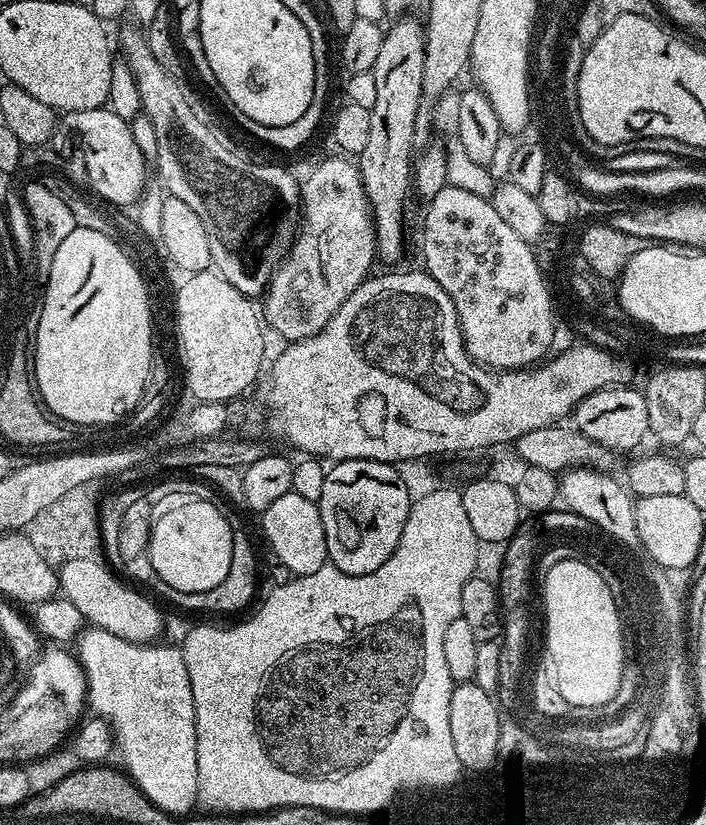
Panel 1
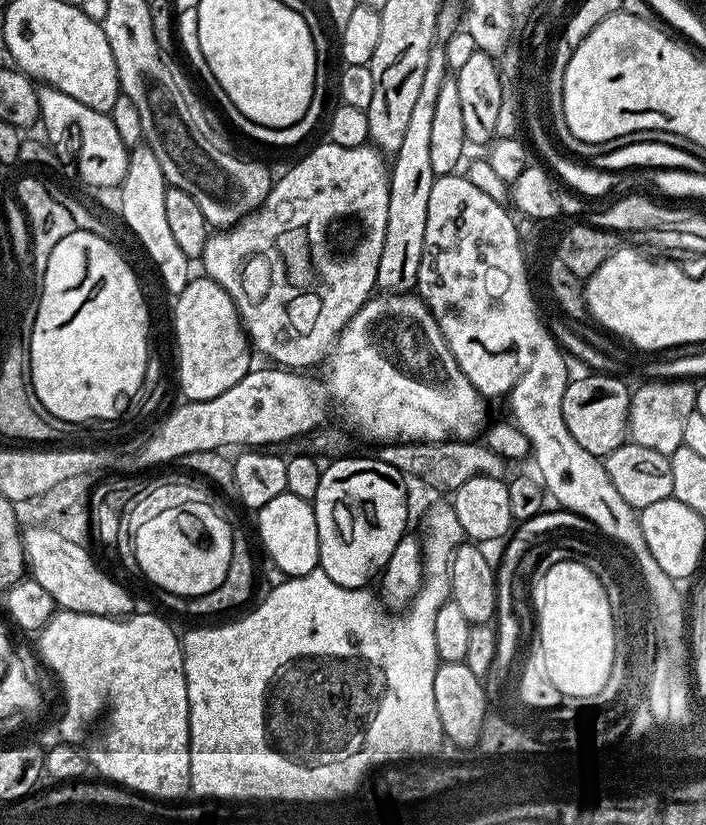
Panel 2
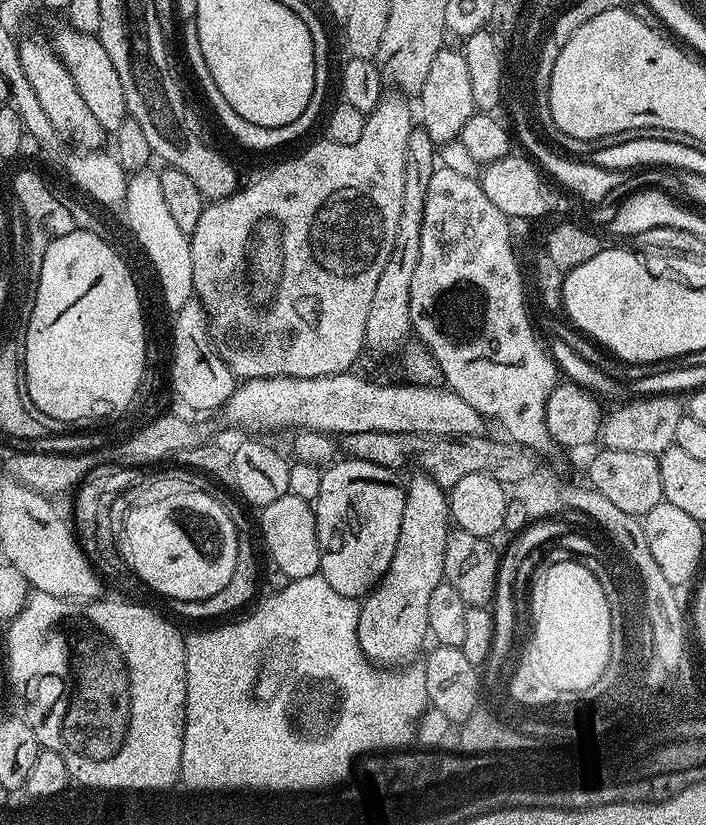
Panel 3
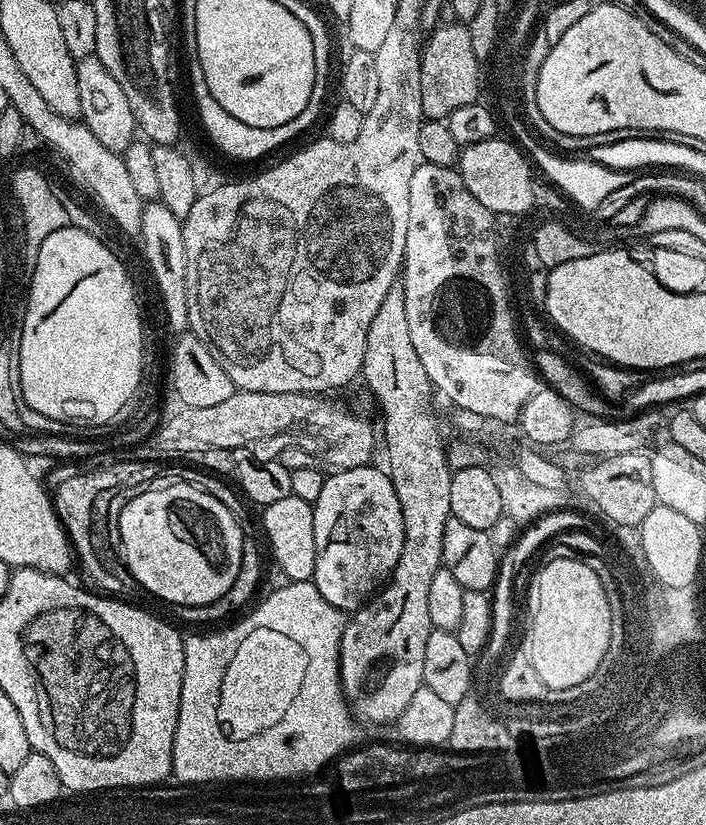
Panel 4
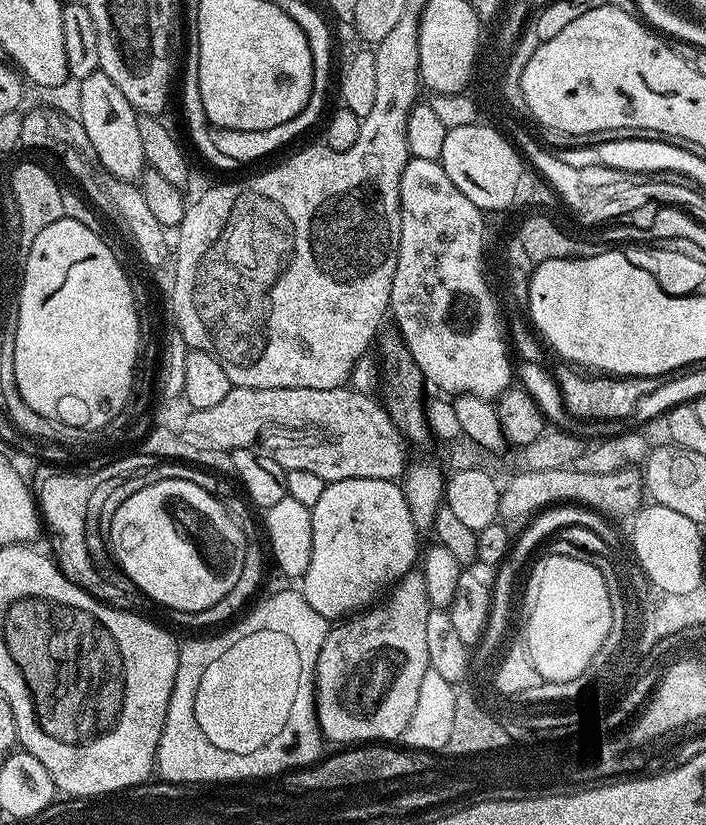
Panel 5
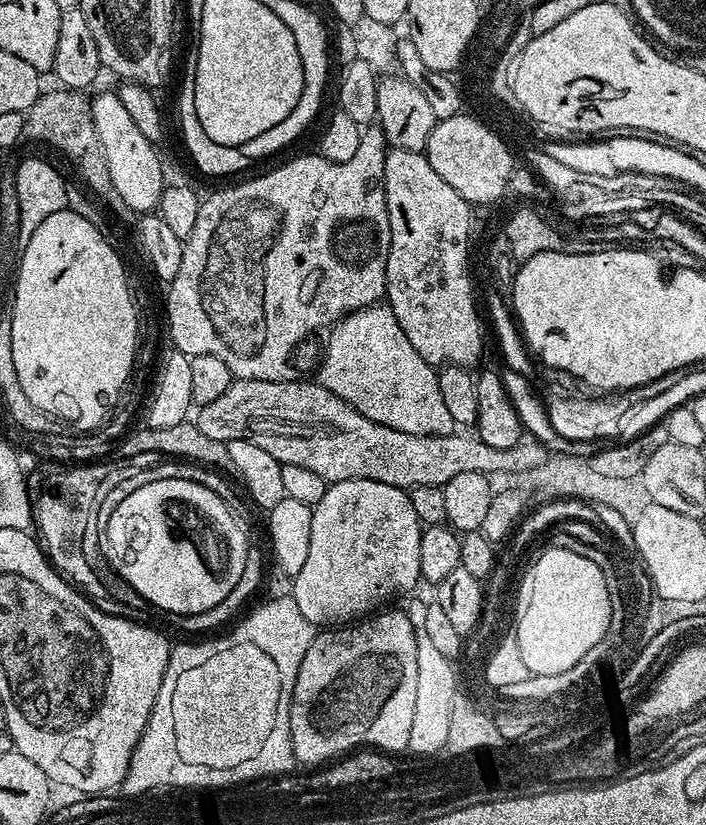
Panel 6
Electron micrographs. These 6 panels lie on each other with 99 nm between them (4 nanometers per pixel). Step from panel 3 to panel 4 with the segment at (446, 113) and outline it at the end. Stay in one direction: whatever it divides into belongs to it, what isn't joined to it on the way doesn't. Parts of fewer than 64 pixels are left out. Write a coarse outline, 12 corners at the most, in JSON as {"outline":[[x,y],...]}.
{"outline":[[460,22],[420,53],[422,110],[447,121],[477,103],[481,61]]}

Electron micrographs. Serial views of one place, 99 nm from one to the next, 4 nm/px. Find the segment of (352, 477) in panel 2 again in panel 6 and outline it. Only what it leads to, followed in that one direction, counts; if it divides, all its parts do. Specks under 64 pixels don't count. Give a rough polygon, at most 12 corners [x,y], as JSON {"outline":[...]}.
{"outline":[[338,480],[290,599],[359,621],[421,583],[408,492]]}

